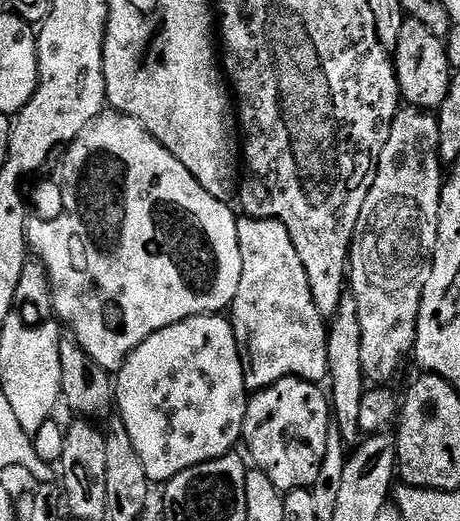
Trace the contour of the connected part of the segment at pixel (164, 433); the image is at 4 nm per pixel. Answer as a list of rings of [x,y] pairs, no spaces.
[[[207,315],[205,317],[189,317],[172,327],[164,327],[144,343],[137,345],[122,362],[122,368],[116,373],[116,413],[122,416],[122,425],[125,436],[132,439],[132,445],[140,454],[140,459],[144,462],[144,471],[149,475],[151,482],[165,483],[172,480],[180,471],[188,471],[188,467],[199,465],[205,461],[211,461],[217,457],[222,457],[235,448],[234,444],[242,441],[242,428],[244,427],[244,415],[246,414],[246,402],[248,400],[248,390],[244,379],[244,367],[242,366],[242,355],[238,350],[238,340],[234,334],[234,326],[225,316]]]

